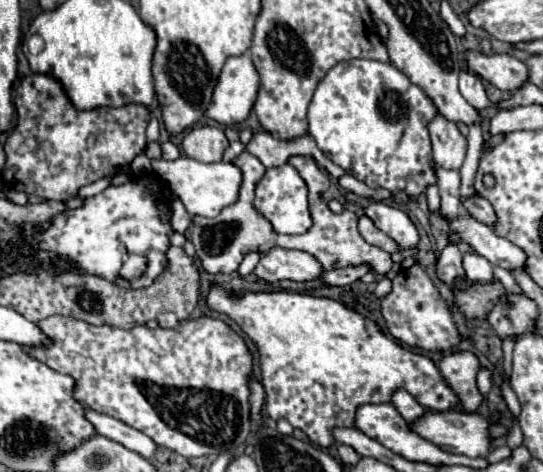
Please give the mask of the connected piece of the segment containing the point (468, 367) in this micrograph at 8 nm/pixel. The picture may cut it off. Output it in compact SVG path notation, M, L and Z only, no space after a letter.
M454 352L444 356L440 362L440 372L454 394L460 398L462 412L476 412L484 400L476 388L478 370L478 358L472 352Z

